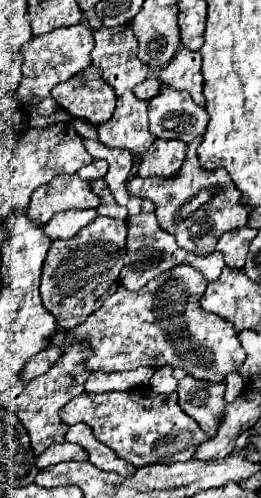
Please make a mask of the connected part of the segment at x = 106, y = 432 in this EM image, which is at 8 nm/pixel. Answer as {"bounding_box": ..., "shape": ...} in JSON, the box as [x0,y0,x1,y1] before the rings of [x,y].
{"bounding_box":[60,390,208,468],"shape":[[[142,390],[128,392],[104,392],[104,394],[80,394],[74,396],[62,410],[60,418],[72,426],[84,422],[92,428],[94,436],[112,448],[120,458],[128,460],[136,468],[146,464],[172,464],[186,462],[196,452],[196,446],[208,440],[208,434],[192,420],[176,402],[176,392],[156,394]]]}

